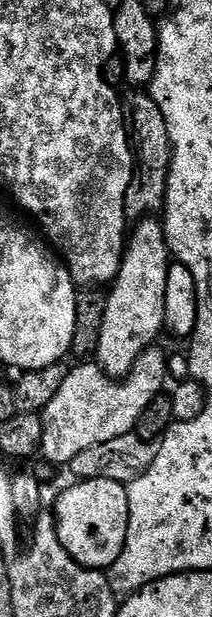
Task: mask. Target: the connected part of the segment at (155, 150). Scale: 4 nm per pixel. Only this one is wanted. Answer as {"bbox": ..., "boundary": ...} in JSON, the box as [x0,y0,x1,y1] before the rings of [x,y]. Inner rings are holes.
{"bbox":[121,90,170,222],"boundary":[[[130,90],[127,96],[121,97],[122,121],[126,127],[126,137],[134,150],[137,170],[132,174],[132,182],[128,182],[128,194],[124,198],[126,219],[137,222],[154,218],[165,209],[168,178],[170,177],[170,135],[164,122],[164,114],[160,114],[160,106],[156,106],[154,97],[146,90]]]}

